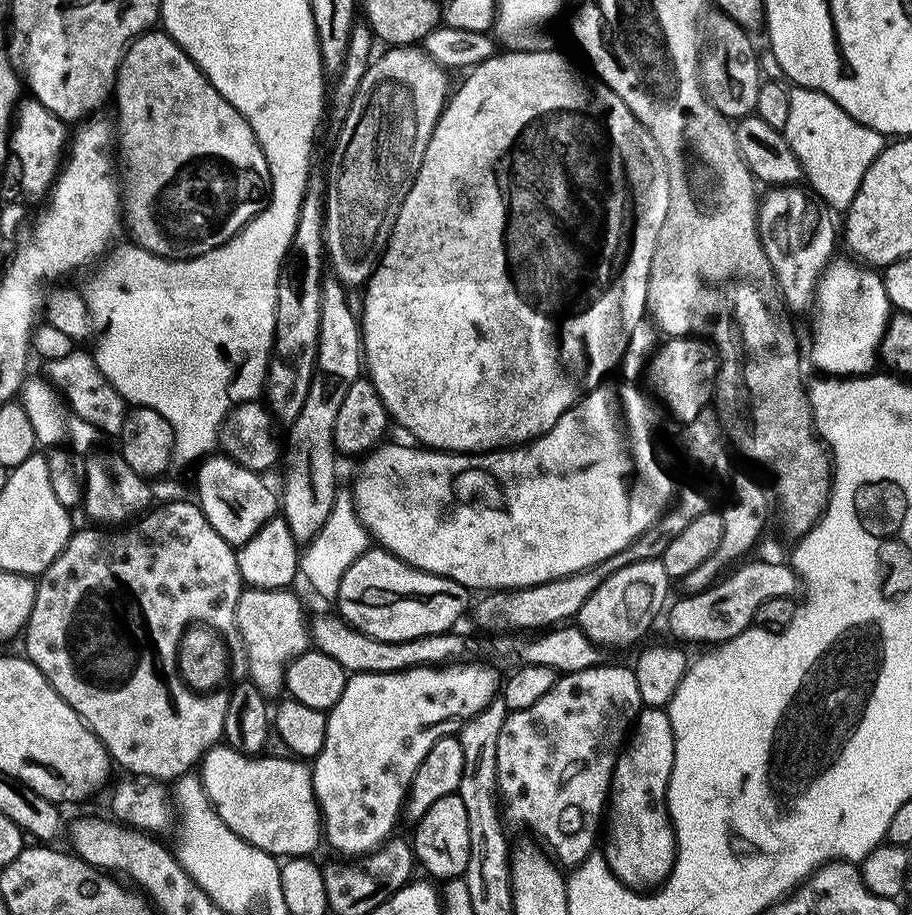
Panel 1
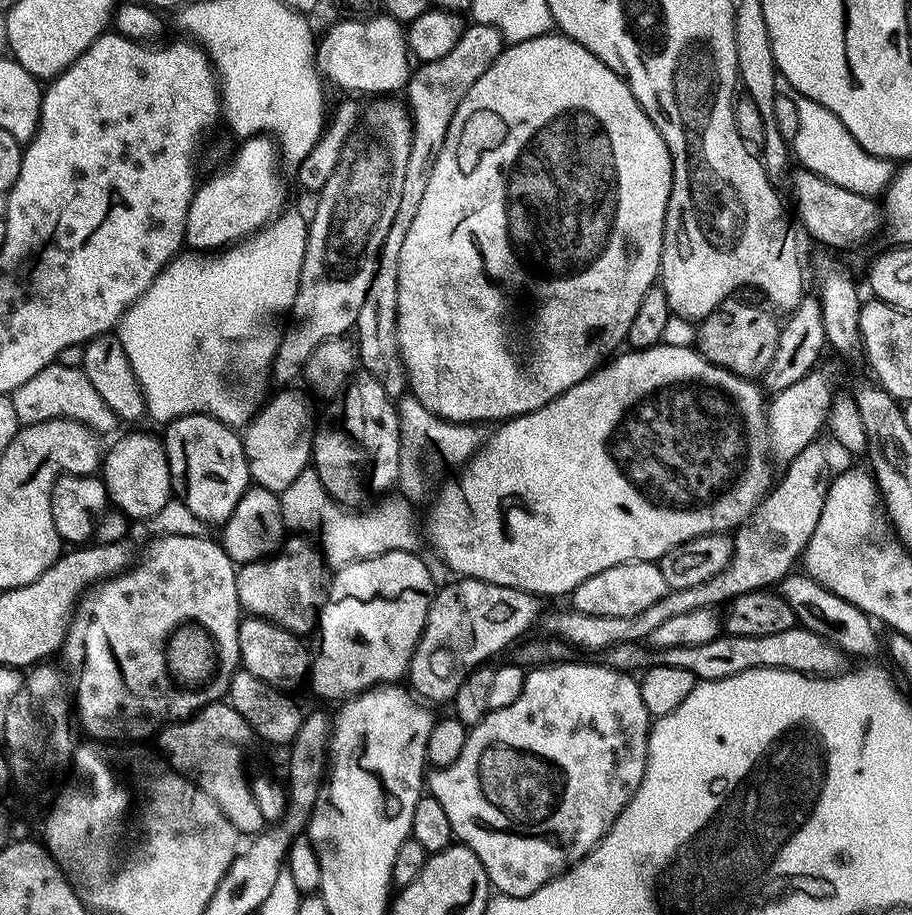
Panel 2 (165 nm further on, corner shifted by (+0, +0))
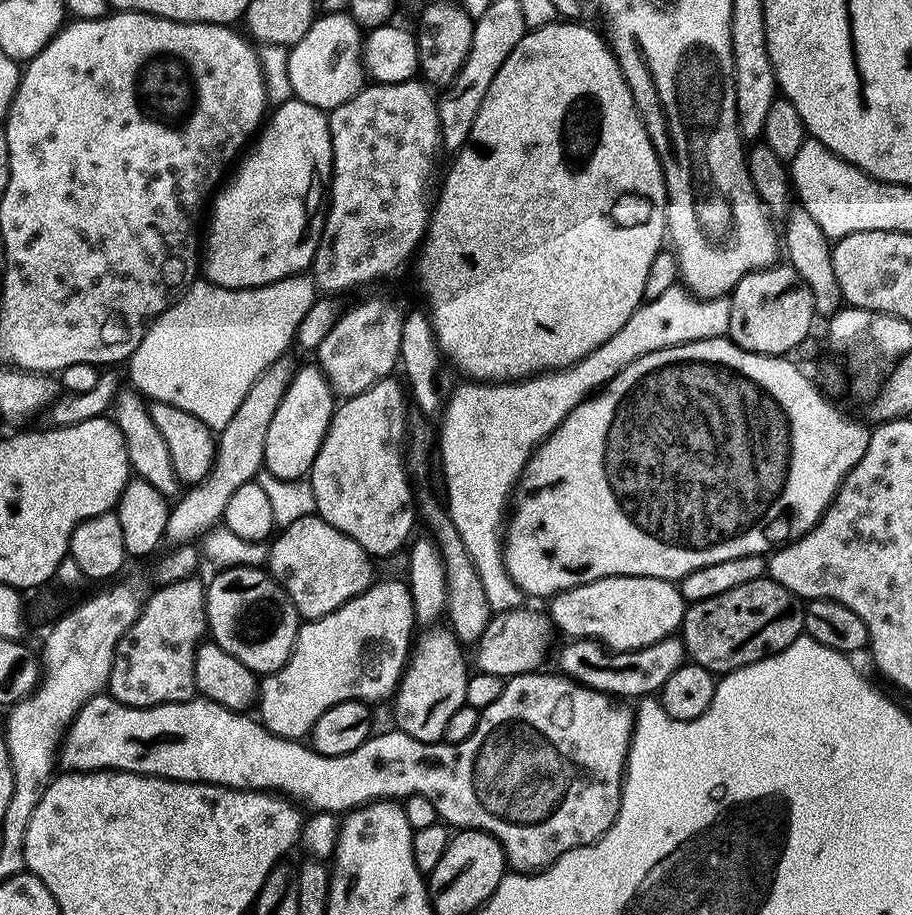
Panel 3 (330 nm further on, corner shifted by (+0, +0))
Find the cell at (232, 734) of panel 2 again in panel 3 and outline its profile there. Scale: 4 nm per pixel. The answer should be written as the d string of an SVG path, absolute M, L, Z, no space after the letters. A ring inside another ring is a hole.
M537 670L522 673L520 676L514 676L509 679L505 683L502 694L498 694L498 698L494 698L494 702L490 702L490 706L486 706L481 711L478 726L472 731L470 738L466 738L457 744L447 742L427 744L410 738L410 734L405 732L391 730L392 732L384 732L381 736L377 736L377 734L370 735L352 753L336 757L327 756L325 763L322 763L321 760L316 760L315 749L307 743L275 736L274 733L269 732L260 723L259 719L252 717L251 720L248 714L230 711L226 706L222 706L213 700L193 698L185 700L182 704L159 704L153 708L131 708L117 702L111 694L101 694L91 696L84 703L82 710L72 719L71 724L68 725L63 733L62 743L58 748L58 764L61 769L68 772L98 772L101 770L140 772L143 776L163 776L165 780L190 780L205 784L218 784L237 790L271 791L291 798L301 805L306 804L309 807L309 811L319 811L322 806L323 811L333 814L348 812L351 808L358 807L359 804L368 804L371 800L378 799L379 796L385 796L388 800L400 800L403 796L408 796L407 798L416 797L430 801L434 806L437 817L445 825L451 826L453 829L480 828L483 832L489 832L504 847L507 863L511 867L513 864L516 867L513 869L519 870L521 873L531 874L553 864L562 853L572 852L575 848L583 848L586 844L594 844L600 837L608 833L610 826L616 820L616 815L620 812L620 790L628 763L628 750L632 747L632 730L636 726L633 705L628 705L631 703L609 696L607 692L599 692L593 688L588 688L585 684L579 684L577 680L569 680L563 674L555 675L547 676L544 670ZM323 796L324 804L319 804L317 800L322 799Z

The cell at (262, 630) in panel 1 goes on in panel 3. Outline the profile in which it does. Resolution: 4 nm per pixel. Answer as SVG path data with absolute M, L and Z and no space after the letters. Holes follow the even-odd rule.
M313 514L298 518L298 522L290 522L279 535L271 541L266 568L290 594L305 621L321 620L372 587L373 557L354 538L334 530L322 517Z

